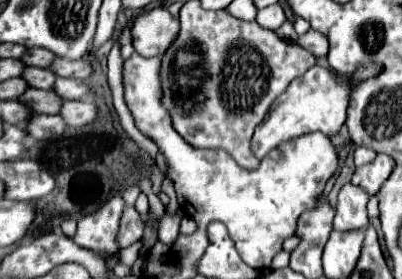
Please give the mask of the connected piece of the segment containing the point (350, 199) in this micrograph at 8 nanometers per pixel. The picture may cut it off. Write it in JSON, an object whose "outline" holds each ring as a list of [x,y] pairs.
{"outline":[[[353,183],[343,185],[337,197],[337,213],[333,229],[337,231],[365,229],[369,225],[367,203],[369,203],[369,193],[363,187],[357,187]]]}

